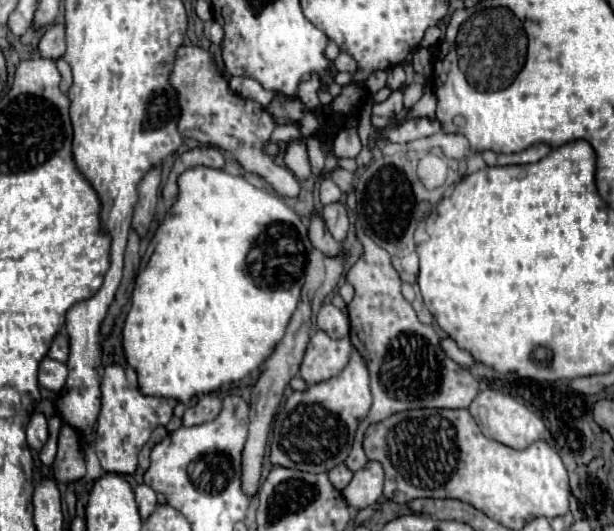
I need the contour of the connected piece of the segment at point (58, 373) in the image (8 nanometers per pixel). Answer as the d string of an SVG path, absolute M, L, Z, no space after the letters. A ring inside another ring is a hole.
M43 359L41 367L39 367L39 383L41 387L59 393L65 387L67 381L67 365L59 363L55 359Z

